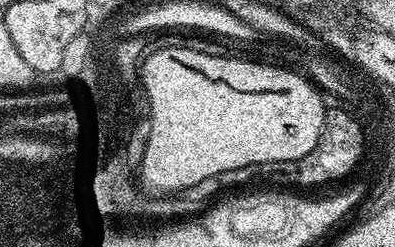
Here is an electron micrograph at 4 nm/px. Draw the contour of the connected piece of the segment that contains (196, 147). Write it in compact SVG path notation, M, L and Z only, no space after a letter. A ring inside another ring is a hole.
M164 47L162 52L158 53L152 58L147 64L148 74L148 100L154 101L155 108L155 124L150 136L148 136L147 147L142 152L142 160L140 162L140 168L142 168L142 179L140 175L140 181L143 181L146 185L151 185L152 188L156 189L159 194L169 195L168 193L174 193L173 195L181 194L182 190L188 187L196 187L196 183L202 182L204 179L212 179L212 175L220 175L224 171L236 171L237 169L249 170L250 165L278 165L281 161L290 161L290 163L296 163L304 155L308 155L308 151L312 151L316 147L316 143L320 139L322 134L322 128L324 127L324 119L326 118L326 108L324 100L322 101L323 94L319 92L317 88L305 76L303 78L298 73L293 73L290 69L281 69L278 65L265 65L262 61L245 61L242 57L236 57L236 55L229 55L221 57L220 55L206 55L201 51L190 50L188 47Z

